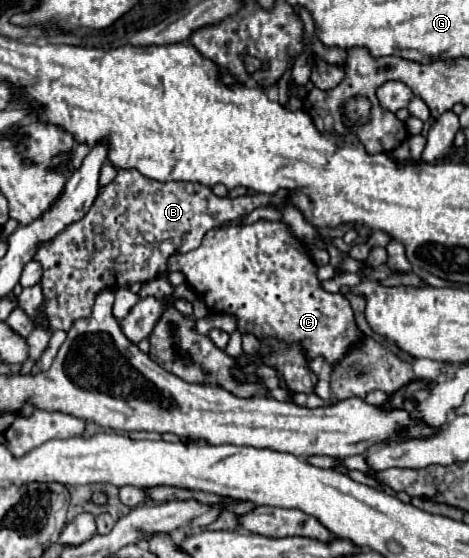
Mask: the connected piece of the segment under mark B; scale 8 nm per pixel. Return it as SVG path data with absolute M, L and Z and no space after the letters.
M135 169L119 171L117 177L107 187L103 187L99 191L99 197L95 199L95 203L89 209L89 213L81 221L69 225L53 241L43 243L39 247L37 255L35 255L35 259L43 265L41 285L43 285L45 301L47 301L49 331L35 329L27 337L31 353L29 353L29 359L21 365L19 375L31 373L33 363L45 351L53 331L57 331L57 329L69 331L69 327L73 325L75 319L91 315L91 307L93 307L93 301L95 301L99 291L129 287L133 283L145 283L149 279L155 279L159 273L165 273L169 255L173 255L173 253L187 253L187 251L199 247L203 237L205 237L205 233L209 229L221 227L221 225L231 223L231 221L239 221L239 219L243 219L245 215L249 215L257 207L277 207L277 209L283 209L287 205L287 201L289 201L289 191L287 189L283 189L283 191L279 189L273 195L257 193L257 195L245 195L245 197L231 199L231 197L217 197L217 195L213 195L207 185L195 185L195 183L187 183L187 181L159 183L159 181L151 181L151 179L143 177Z

